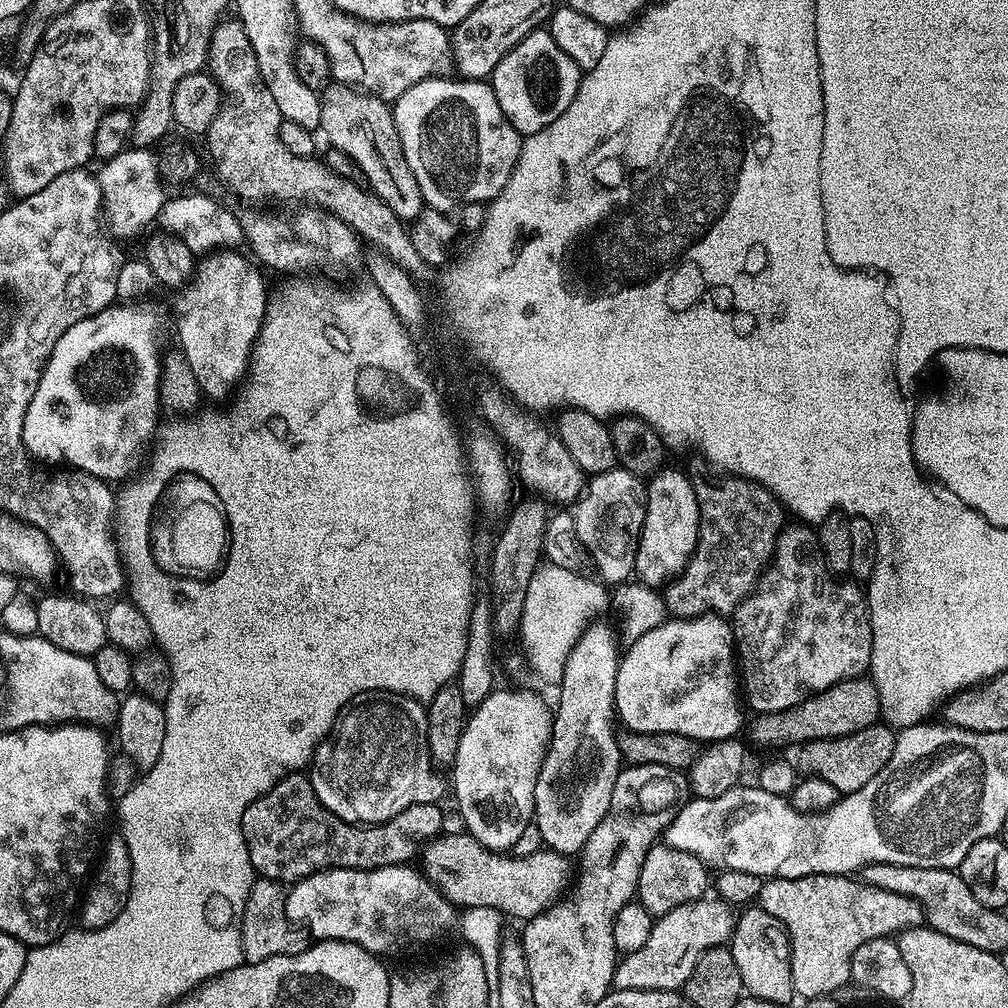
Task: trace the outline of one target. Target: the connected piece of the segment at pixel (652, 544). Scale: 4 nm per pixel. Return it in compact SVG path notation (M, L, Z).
M661 467L647 481L644 525L636 551L635 575L639 583L651 586L667 585L669 580L679 576L700 541L700 511L692 481L678 469L668 467Z

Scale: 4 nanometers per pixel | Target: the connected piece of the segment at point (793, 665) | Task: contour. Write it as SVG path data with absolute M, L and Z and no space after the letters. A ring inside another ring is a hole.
M799 526L800 528L787 527L780 534L776 543L776 555L772 557L770 567L761 575L760 583L756 585L751 596L736 607L736 611L731 613L730 625L732 636L735 640L735 655L738 657L738 672L742 677L742 696L753 708L753 713L763 714L765 712L781 712L787 708L793 708L796 704L801 704L806 699L806 693L815 694L842 682L851 676L863 676L869 671L872 662L872 627L868 617L868 601L861 585L856 582L848 584L838 584L824 565L824 553L820 551L820 542L817 533L811 527Z

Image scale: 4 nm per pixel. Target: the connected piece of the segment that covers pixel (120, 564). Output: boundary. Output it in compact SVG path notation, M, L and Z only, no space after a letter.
M80 472L80 480L72 480L72 512L68 512L72 520L60 520L60 524L52 524L52 536L56 536L55 544L60 544L60 551L56 556L64 552L64 555L58 558L59 563L62 565L68 560L64 566L66 572L76 572L76 584L71 587L71 591L93 602L100 602L103 596L112 598L123 593L120 591L124 588L124 580L126 584L126 564L122 559L122 548L118 543L117 533L114 531L114 525L118 520L118 496L115 491L112 493L108 488L111 487L97 476Z

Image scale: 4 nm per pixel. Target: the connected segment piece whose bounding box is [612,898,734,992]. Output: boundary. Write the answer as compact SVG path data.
M719 898L708 899L695 900L686 906L678 906L670 910L665 916L655 917L650 938L646 938L646 943L640 949L627 953L617 963L612 988L615 990L666 990L667 992L683 989L685 982L690 978L690 970L694 970L694 962L698 962L700 955L711 948L721 947L732 935L733 909Z

